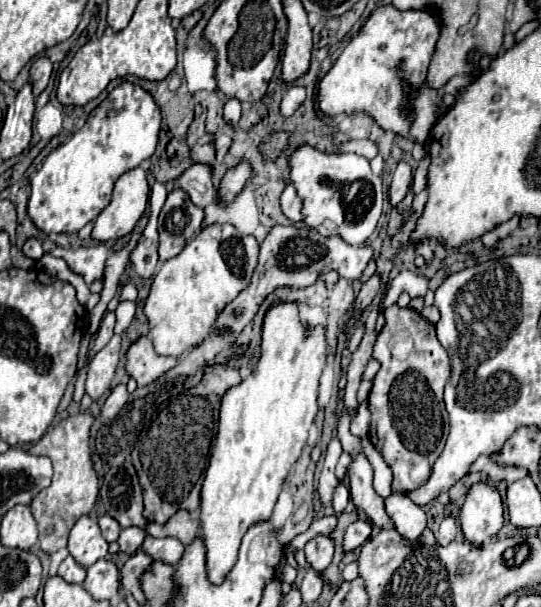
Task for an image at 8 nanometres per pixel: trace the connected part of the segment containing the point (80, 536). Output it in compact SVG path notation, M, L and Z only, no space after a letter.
M83 515L71 529L67 551L75 557L77 563L83 567L91 567L95 561L105 557L107 541L103 539L97 521Z

